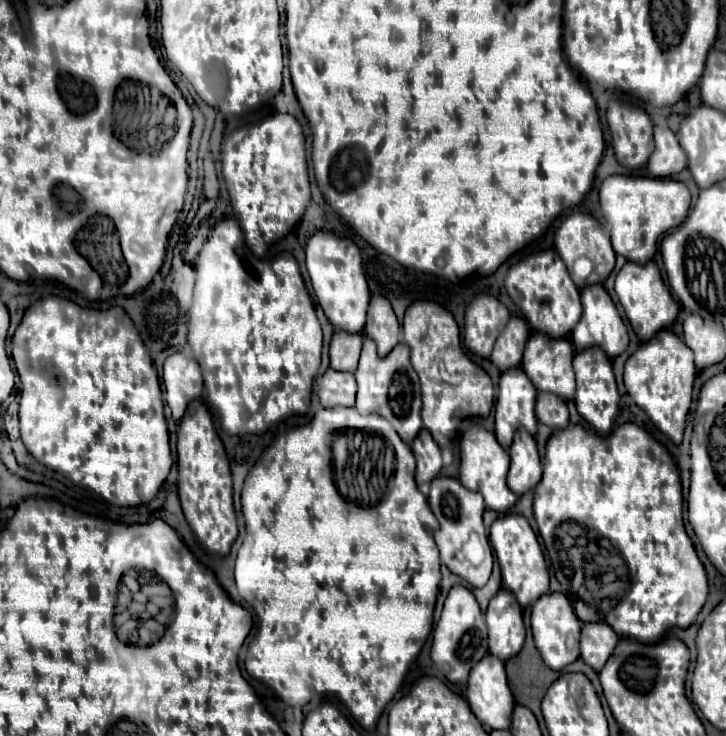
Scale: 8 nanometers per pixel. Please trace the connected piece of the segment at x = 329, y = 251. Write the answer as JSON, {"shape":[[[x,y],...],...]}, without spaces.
{"shape":[[[319,230],[309,238],[305,252],[307,272],[327,320],[333,324],[335,330],[361,334],[361,330],[365,328],[365,316],[369,306],[369,286],[363,274],[359,248],[349,238],[339,238],[331,232]]]}

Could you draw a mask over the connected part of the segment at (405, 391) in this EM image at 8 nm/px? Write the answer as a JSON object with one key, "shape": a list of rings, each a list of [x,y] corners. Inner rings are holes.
{"shape":[[[363,336],[363,352],[359,360],[359,368],[355,372],[357,378],[357,410],[361,414],[381,414],[385,420],[391,422],[395,432],[401,436],[405,444],[411,444],[413,438],[421,430],[421,388],[419,388],[419,378],[417,372],[411,366],[409,358],[409,346],[399,344],[391,350],[389,356],[379,358],[373,346],[373,340]]]}

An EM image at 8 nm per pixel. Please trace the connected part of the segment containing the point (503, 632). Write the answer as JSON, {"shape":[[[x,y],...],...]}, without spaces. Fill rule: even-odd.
{"shape":[[[499,590],[489,602],[485,616],[489,630],[489,652],[503,662],[517,656],[525,642],[525,626],[521,608],[513,594],[509,594],[509,590]]]}

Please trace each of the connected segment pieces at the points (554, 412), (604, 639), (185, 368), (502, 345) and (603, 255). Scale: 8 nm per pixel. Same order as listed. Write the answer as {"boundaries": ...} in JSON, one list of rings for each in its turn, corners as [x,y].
{"boundaries":[[[[539,394],[535,406],[537,420],[553,430],[569,428],[569,410],[561,398],[553,398],[553,394]]],[[[589,622],[581,630],[581,658],[589,664],[595,672],[599,672],[607,658],[613,654],[619,638],[605,626],[603,622]]],[[[183,352],[171,354],[163,368],[165,400],[173,412],[173,418],[181,420],[187,404],[203,394],[201,370],[197,370],[197,362],[193,362]]],[[[511,318],[495,342],[491,362],[501,372],[517,368],[521,364],[521,354],[523,354],[527,338],[529,338],[527,322],[523,318]]],[[[573,212],[571,216],[567,216],[561,224],[561,228],[555,232],[555,250],[557,254],[561,256],[561,260],[565,262],[567,270],[573,274],[573,262],[579,258],[579,256],[587,256],[591,258],[593,262],[593,274],[589,278],[577,278],[573,274],[573,280],[575,284],[581,288],[581,286],[587,286],[587,284],[603,284],[607,280],[607,276],[613,272],[615,268],[615,250],[611,246],[611,240],[609,240],[609,232],[591,216],[591,214],[581,214],[581,212]]]]}

